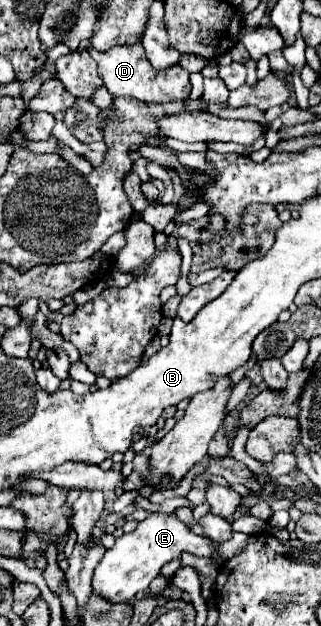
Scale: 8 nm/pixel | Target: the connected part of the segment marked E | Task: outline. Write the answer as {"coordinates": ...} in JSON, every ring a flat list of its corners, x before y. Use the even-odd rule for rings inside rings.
{"coordinates":[[151,513,145,521,139,523,139,527,135,531,121,535,115,541,113,549,105,551,105,555,93,575,93,591,97,595,103,595,105,599,111,599,113,603,129,601,137,595,137,591,143,591,149,587,149,583,159,575,159,571,165,563,181,557,181,553,187,551,197,557,209,557,213,551,219,551,219,555,223,559,231,559,245,549,247,541,249,541,249,535,233,532,231,541,217,545,217,543,205,541,203,537,197,537,195,533,191,533,189,527,175,513,173,515]]}

